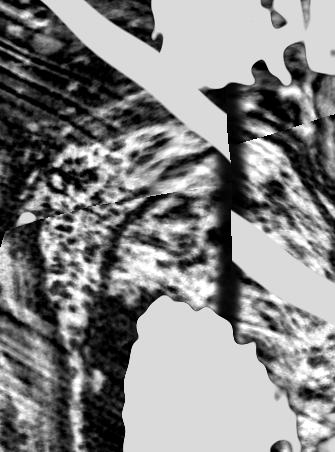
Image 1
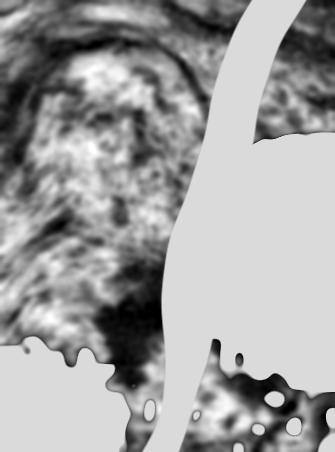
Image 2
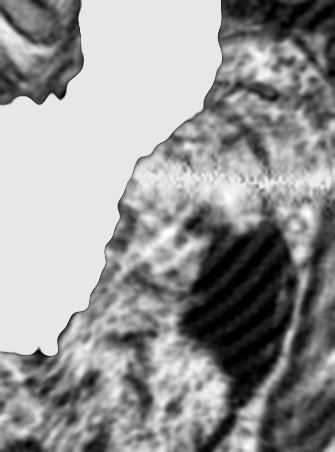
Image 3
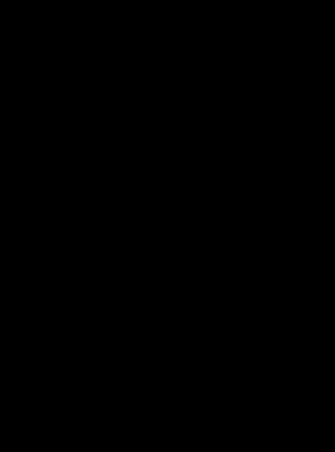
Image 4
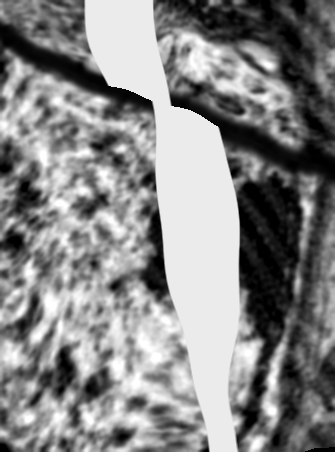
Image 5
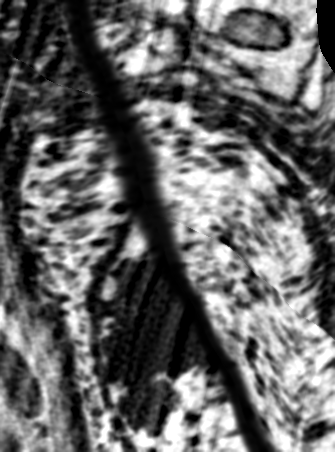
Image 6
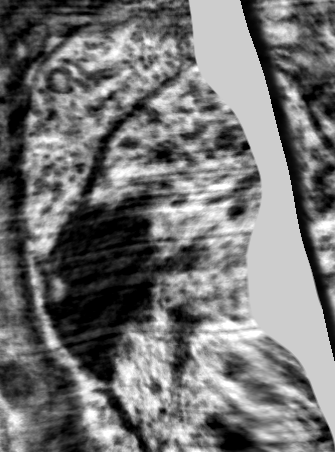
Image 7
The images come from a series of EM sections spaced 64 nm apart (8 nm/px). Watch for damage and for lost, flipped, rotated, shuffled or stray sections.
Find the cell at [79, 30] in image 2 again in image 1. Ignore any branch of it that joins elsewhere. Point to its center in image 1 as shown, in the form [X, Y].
[305, 130]

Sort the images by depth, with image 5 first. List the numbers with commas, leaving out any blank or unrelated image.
5, 3, 7, 1, 2, 6

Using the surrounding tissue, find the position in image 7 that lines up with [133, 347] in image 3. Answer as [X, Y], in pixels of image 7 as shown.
[184, 327]

